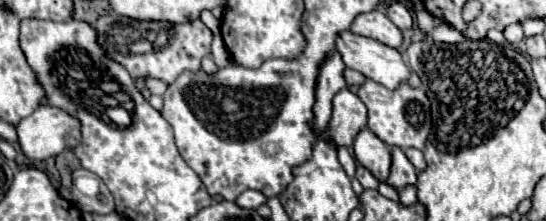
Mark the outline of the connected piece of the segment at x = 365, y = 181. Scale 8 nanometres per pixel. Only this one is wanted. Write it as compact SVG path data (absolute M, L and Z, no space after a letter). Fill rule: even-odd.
M358 166L358 168L356 168L356 178L360 180L360 184L362 184L366 190L368 190L368 188L370 188L370 190L376 190L376 188L378 188L378 180L376 180L364 166Z

